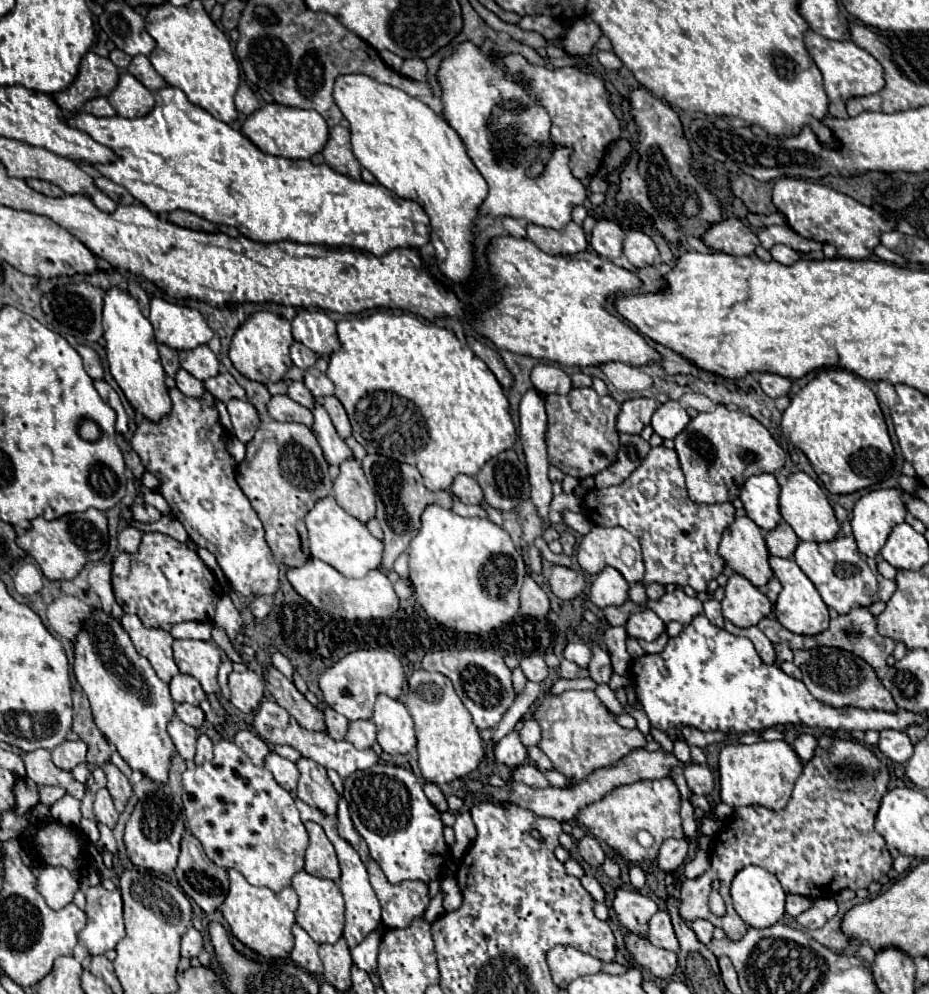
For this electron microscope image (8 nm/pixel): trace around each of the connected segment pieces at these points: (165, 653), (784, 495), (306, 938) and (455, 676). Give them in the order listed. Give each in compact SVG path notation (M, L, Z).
M124 615L120 621L122 621L122 627L126 629L126 633L132 637L136 651L152 663L154 671L158 673L158 677L164 683L170 683L170 679L180 673L180 669L176 667L176 663L172 659L174 637L164 629L144 627L142 621L138 619L138 615Z
M792 473L780 491L780 513L784 517L784 521L794 529L794 533L802 539L802 541L832 541L836 539L840 525L836 521L834 509L828 503L826 493L820 489L820 485L808 477L806 473Z
M298 923L292 925L292 935L294 935L294 949L290 957L308 973L322 975L324 967L318 957L318 943L314 943L314 939Z
M450 649L450 651L434 651L428 653L422 659L422 669L426 671L438 671L446 675L466 705L466 709L472 713L474 725L478 729L494 729L504 713L510 709L510 705L516 699L516 691L512 687L510 669L506 667L502 655L494 651L470 651L470 649Z

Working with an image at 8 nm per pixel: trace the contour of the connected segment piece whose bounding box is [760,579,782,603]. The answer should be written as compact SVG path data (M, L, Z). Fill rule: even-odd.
M770 579L760 591L774 603L776 601L776 597L778 597L778 593L780 593L780 589L782 589L782 585L778 583L778 579Z

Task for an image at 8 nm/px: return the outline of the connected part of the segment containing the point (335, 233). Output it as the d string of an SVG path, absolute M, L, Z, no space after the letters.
M170 85L156 91L156 107L146 117L136 117L130 121L120 115L102 118L76 115L68 123L118 153L118 161L94 167L100 171L100 175L126 187L134 199L146 205L152 213L170 213L182 209L216 225L232 225L242 235L258 243L294 241L326 247L346 245L358 251L370 251L376 257L398 247L418 249L430 241L430 221L418 203L402 199L382 185L352 181L328 165L312 165L306 159L292 161L268 155L254 147L254 143L240 131L214 119L202 107L188 103L188 97Z

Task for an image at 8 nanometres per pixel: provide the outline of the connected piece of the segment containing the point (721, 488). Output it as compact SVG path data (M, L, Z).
M716 405L714 411L698 413L690 419L684 431L674 437L674 445L686 477L688 497L696 503L708 505L734 501L750 475L776 473L782 469L786 459L784 449L772 439L760 421L740 409L730 411L724 405Z

